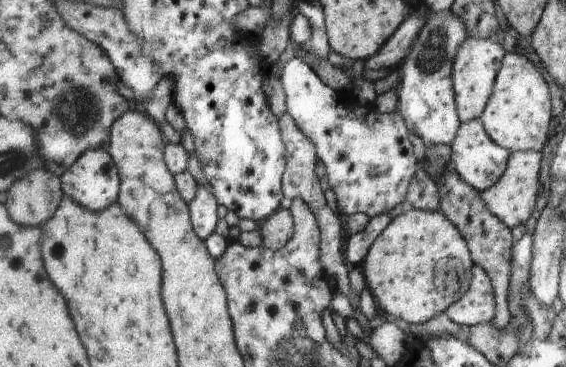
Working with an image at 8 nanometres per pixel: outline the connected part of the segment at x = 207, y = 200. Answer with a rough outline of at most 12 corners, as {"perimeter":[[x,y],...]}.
{"perimeter":[[198,184],[189,204],[202,241],[216,229],[216,201]]}

